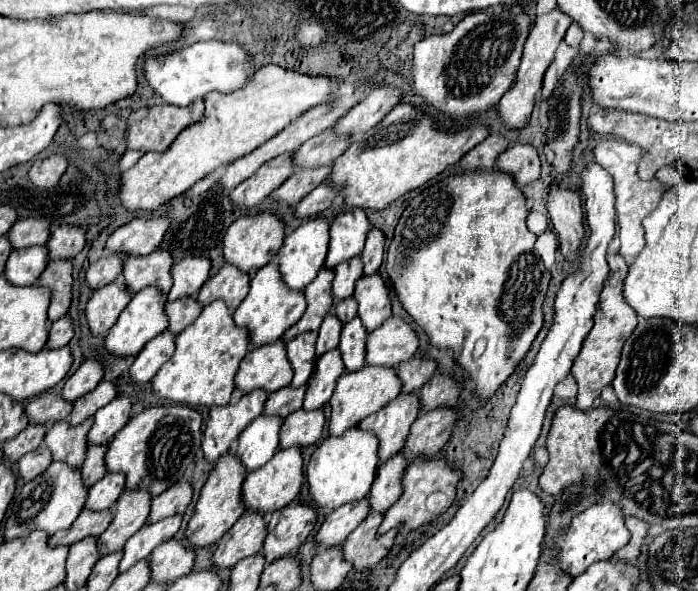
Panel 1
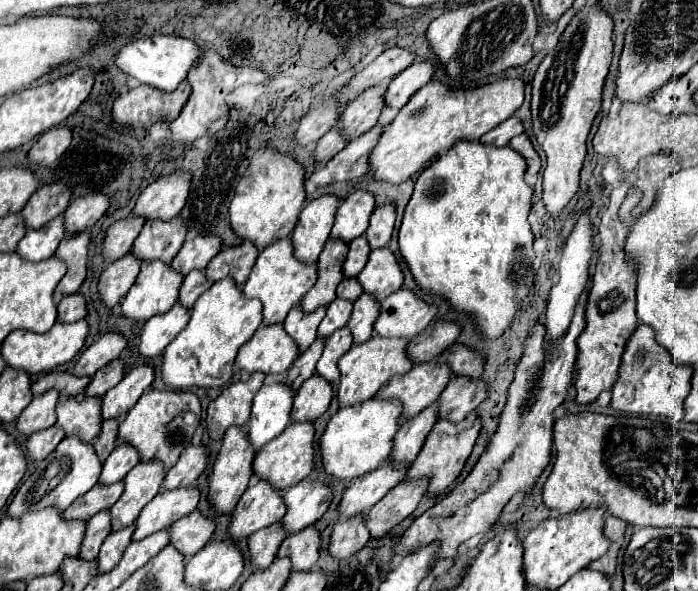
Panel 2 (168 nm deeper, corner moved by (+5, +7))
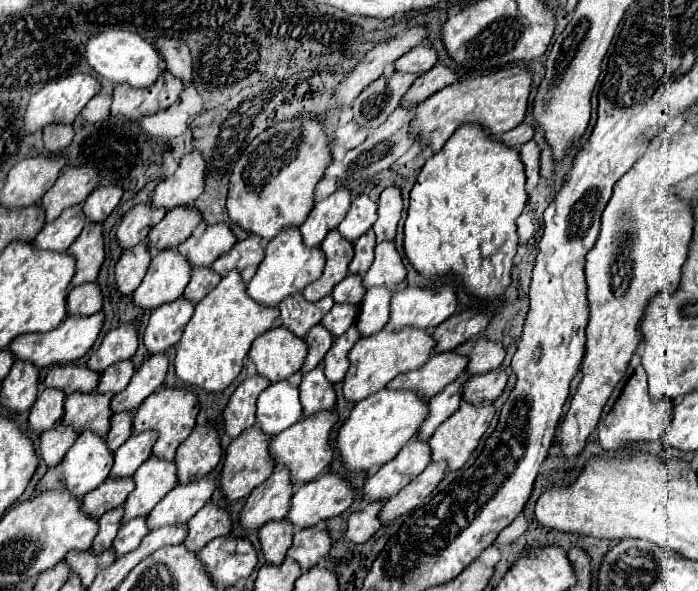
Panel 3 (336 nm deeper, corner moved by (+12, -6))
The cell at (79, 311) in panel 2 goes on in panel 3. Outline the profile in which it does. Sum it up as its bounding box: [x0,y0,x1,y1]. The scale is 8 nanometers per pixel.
[67,283,103,317]

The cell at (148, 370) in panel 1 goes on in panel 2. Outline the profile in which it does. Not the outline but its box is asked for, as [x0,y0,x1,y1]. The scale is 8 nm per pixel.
[140,302,190,358]

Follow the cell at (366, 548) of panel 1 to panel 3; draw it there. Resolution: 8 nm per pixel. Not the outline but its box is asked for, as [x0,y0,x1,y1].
[379,463,445,523]

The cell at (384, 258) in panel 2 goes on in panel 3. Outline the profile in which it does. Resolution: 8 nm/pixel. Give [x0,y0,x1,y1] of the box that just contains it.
[363,241,407,289]

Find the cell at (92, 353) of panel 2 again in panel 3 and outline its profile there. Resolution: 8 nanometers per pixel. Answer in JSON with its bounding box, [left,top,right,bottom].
[87,323,139,373]

